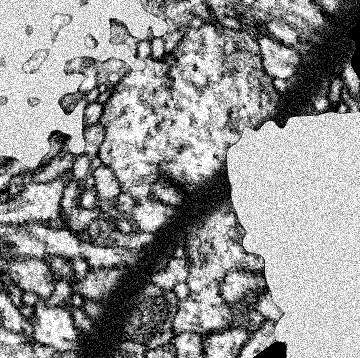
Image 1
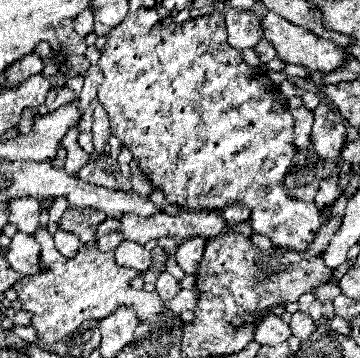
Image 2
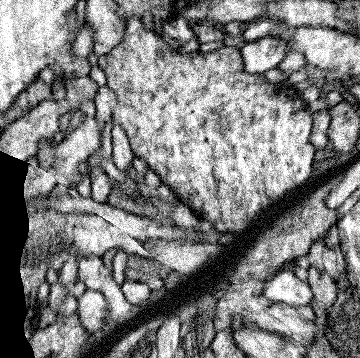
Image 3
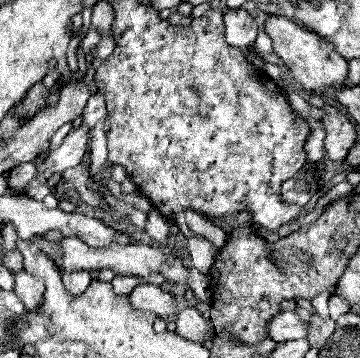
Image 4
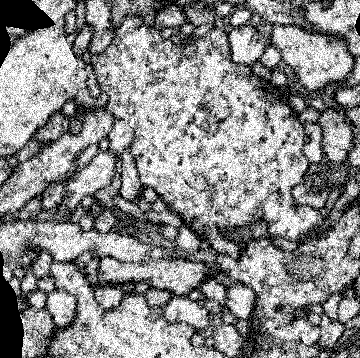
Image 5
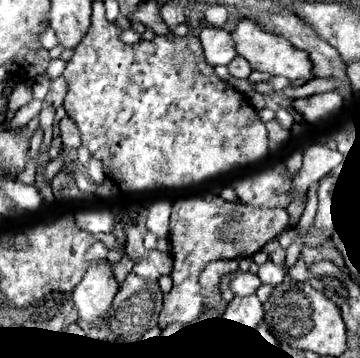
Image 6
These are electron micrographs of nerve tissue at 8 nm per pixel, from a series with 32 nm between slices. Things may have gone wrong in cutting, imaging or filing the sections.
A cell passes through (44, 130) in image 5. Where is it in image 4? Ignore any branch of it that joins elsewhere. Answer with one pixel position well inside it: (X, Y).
(37, 98)

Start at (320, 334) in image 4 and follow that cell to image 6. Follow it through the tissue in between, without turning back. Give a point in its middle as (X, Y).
(270, 273)

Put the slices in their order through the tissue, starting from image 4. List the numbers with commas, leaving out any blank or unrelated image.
4, 5, 3, 2, 1, 6

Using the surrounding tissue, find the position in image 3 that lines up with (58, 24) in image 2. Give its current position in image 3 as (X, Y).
(56, 52)

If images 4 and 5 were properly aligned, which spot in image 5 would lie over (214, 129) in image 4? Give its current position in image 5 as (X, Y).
(223, 140)

